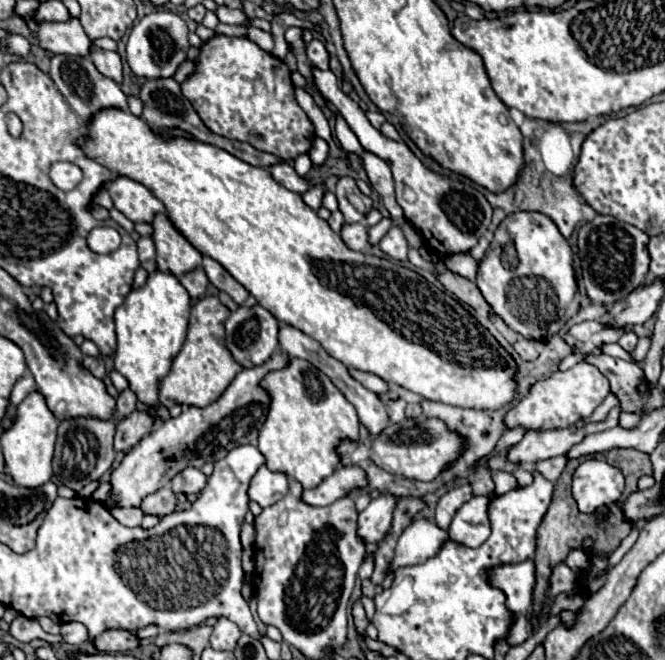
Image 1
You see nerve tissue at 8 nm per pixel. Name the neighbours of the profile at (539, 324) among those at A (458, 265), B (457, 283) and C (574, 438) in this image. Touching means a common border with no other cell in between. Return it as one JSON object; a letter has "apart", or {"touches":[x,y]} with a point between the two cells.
{"A":{"touches":[477,270]},"B":{"touches":[484,298]},"C":"apart"}

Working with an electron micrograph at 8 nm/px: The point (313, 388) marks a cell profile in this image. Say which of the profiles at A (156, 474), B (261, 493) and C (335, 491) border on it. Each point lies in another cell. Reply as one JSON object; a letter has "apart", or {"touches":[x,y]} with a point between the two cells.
{"A":{"touches":[268,396]},"B":{"touches":[277,470]},"C":{"touches":[322,480]}}

